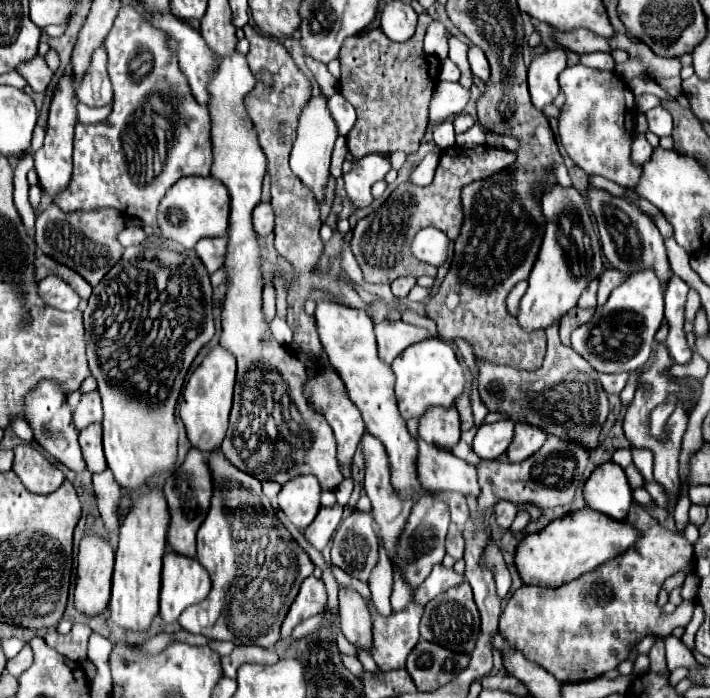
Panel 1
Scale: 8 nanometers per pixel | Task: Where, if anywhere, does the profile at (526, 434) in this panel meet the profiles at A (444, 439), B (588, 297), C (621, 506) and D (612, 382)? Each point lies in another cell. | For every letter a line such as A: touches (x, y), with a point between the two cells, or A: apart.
A: apart
B: apart
C: apart
D: apart

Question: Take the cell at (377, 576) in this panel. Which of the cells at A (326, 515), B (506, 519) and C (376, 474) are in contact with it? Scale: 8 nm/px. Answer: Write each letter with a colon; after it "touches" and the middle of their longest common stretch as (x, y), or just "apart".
A: apart
B: apart
C: touches (385, 549)

